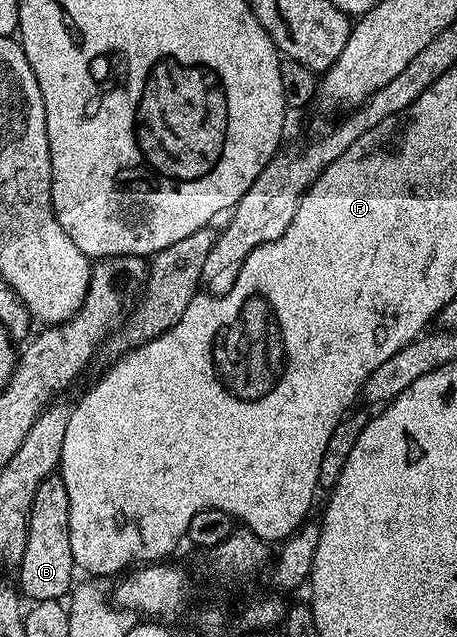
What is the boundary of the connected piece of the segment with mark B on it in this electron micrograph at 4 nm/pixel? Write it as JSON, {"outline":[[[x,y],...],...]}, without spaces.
{"outline":[[[62,474],[45,477],[45,481],[41,481],[41,485],[37,487],[27,522],[25,553],[19,562],[17,574],[18,590],[35,603],[62,600],[76,582],[73,545],[69,545],[69,489],[65,489]]]}

